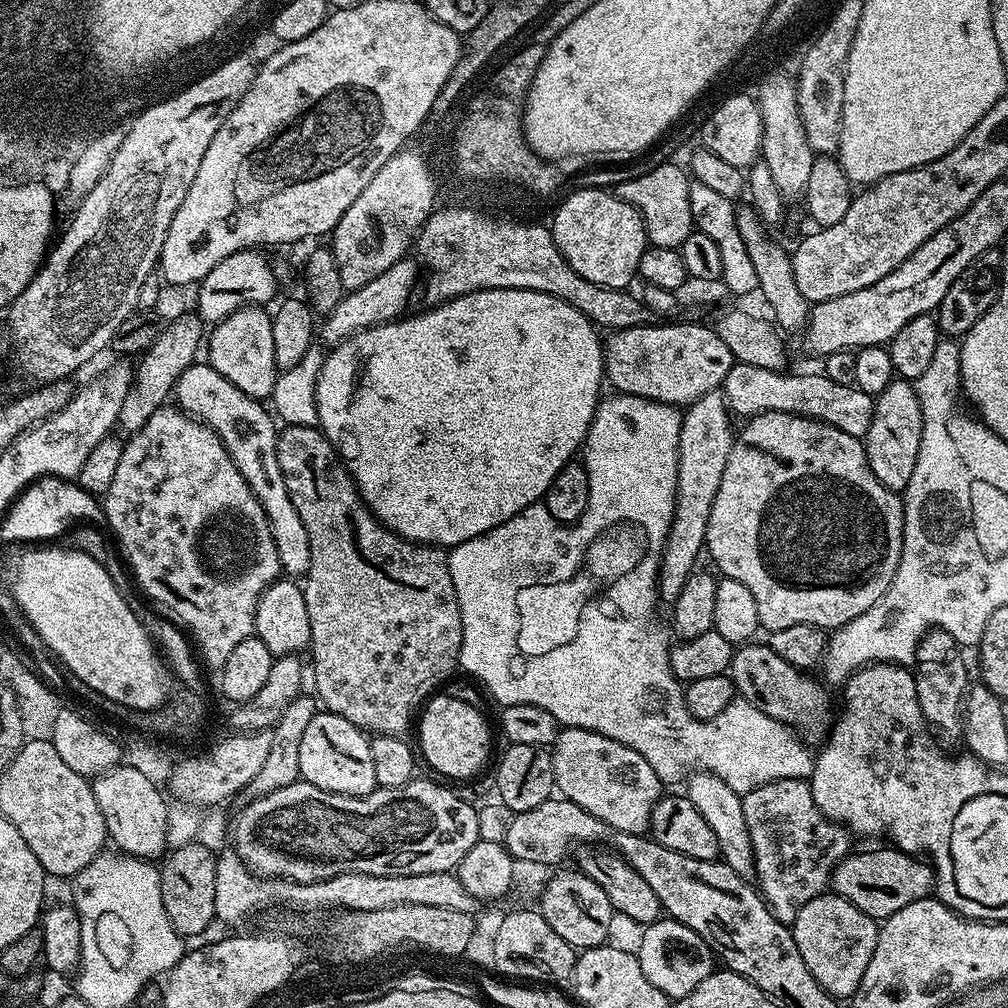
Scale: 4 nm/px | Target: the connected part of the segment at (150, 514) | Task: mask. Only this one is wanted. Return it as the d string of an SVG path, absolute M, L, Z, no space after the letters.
M165 406L159 408L157 412L150 414L150 422L146 422L146 426L142 426L142 430L131 433L131 435L124 440L122 459L120 459L118 462L118 471L116 471L114 474L114 482L110 482L110 490L105 492L102 497L102 505L104 507L107 527L112 527L112 532L114 535L116 535L117 542L124 547L124 552L126 555L128 555L129 565L127 564L127 567L130 569L130 572L130 567L132 567L132 572L134 575L136 575L136 580L138 583L140 583L141 590L144 591L150 599L157 600L157 602L160 604L165 604L165 606L173 612L171 615L175 617L175 619L179 621L179 623L183 625L183 627L190 633L191 639L194 641L195 647L198 649L198 655L201 661L203 661L203 663L207 665L209 669L213 668L213 670L219 670L223 668L226 658L230 658L230 653L234 651L234 646L238 646L238 642L242 642L248 636L253 635L256 626L256 603L258 603L260 600L261 594L263 594L271 586L271 584L278 579L278 577L281 575L281 570L280 563L278 562L278 550L274 546L274 538L270 534L270 524L266 518L266 514L262 510L262 506L258 502L258 498L250 490L250 486L246 482L246 478L242 478L242 474L238 470L238 466L234 466L234 462L230 458L230 454L226 450L226 446L218 438L218 434L215 432L215 430L208 427L208 425L202 424L199 420L189 416L187 412L181 412L179 407Z

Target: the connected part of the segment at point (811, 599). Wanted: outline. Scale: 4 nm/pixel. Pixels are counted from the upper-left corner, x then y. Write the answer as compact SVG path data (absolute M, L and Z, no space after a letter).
M764 412L760 416L751 417L745 424L748 425L741 432L739 429L735 437L730 458L726 458L726 470L722 470L722 482L718 482L718 494L714 494L714 506L710 506L710 518L704 539L707 555L712 555L717 568L715 571L721 577L742 582L742 586L746 586L746 590L754 594L761 629L773 633L786 630L786 626L803 624L821 630L841 628L846 622L858 618L858 614L866 614L866 610L870 610L870 606L874 606L874 602L878 602L878 598L886 594L898 570L904 541L904 501L897 493L882 486L878 478L874 478L859 436L842 434L842 430L823 424L821 420L811 420L808 416L795 416L789 412Z

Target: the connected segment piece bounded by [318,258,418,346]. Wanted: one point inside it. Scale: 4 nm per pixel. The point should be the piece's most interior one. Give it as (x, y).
(381, 300)

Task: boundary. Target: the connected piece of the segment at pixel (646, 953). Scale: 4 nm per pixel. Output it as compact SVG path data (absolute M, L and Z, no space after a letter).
M661 918L647 925L640 936L640 945L634 948L638 962L642 966L642 974L646 974L648 981L662 994L666 994L669 1001L675 1002L686 998L700 983L711 976L714 971L714 953L690 926L671 918Z

